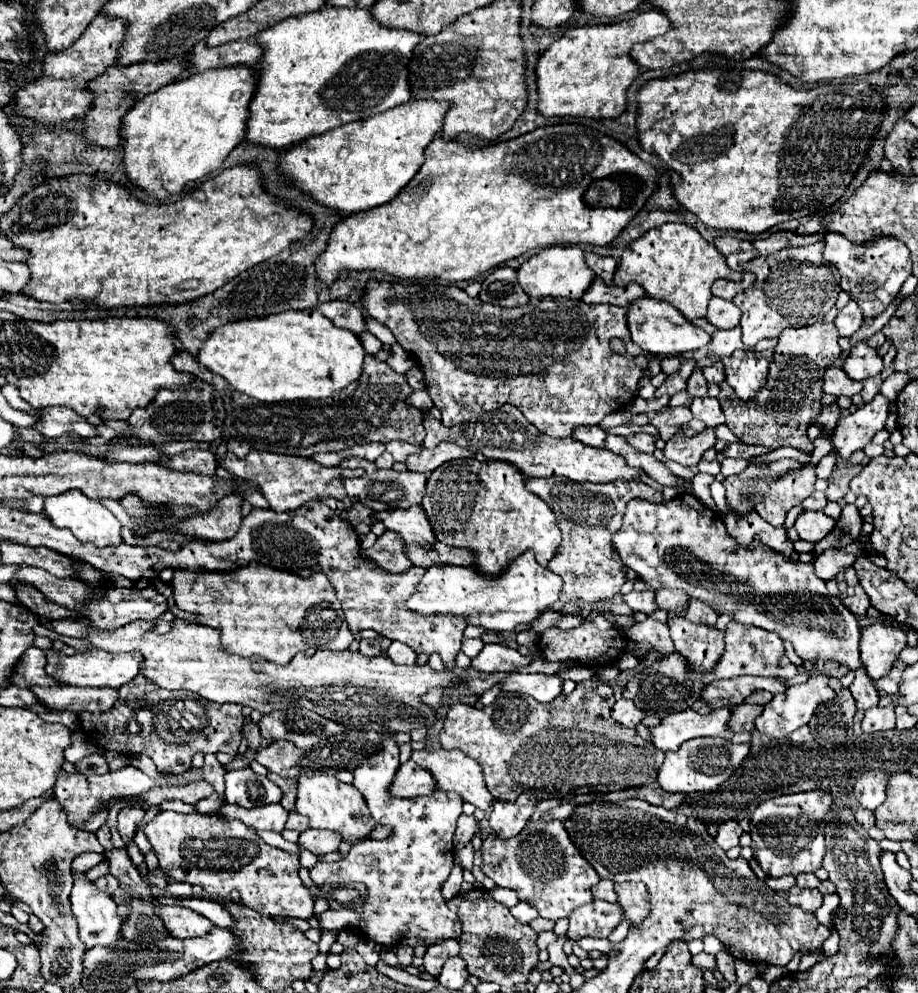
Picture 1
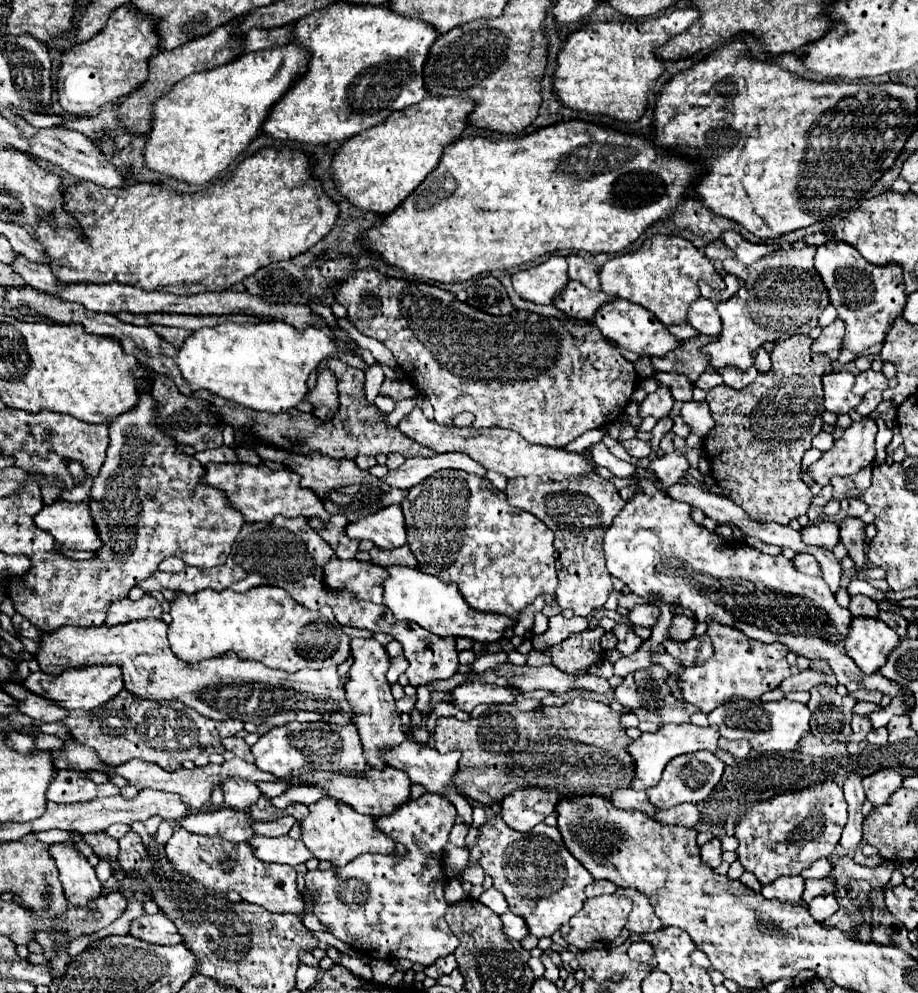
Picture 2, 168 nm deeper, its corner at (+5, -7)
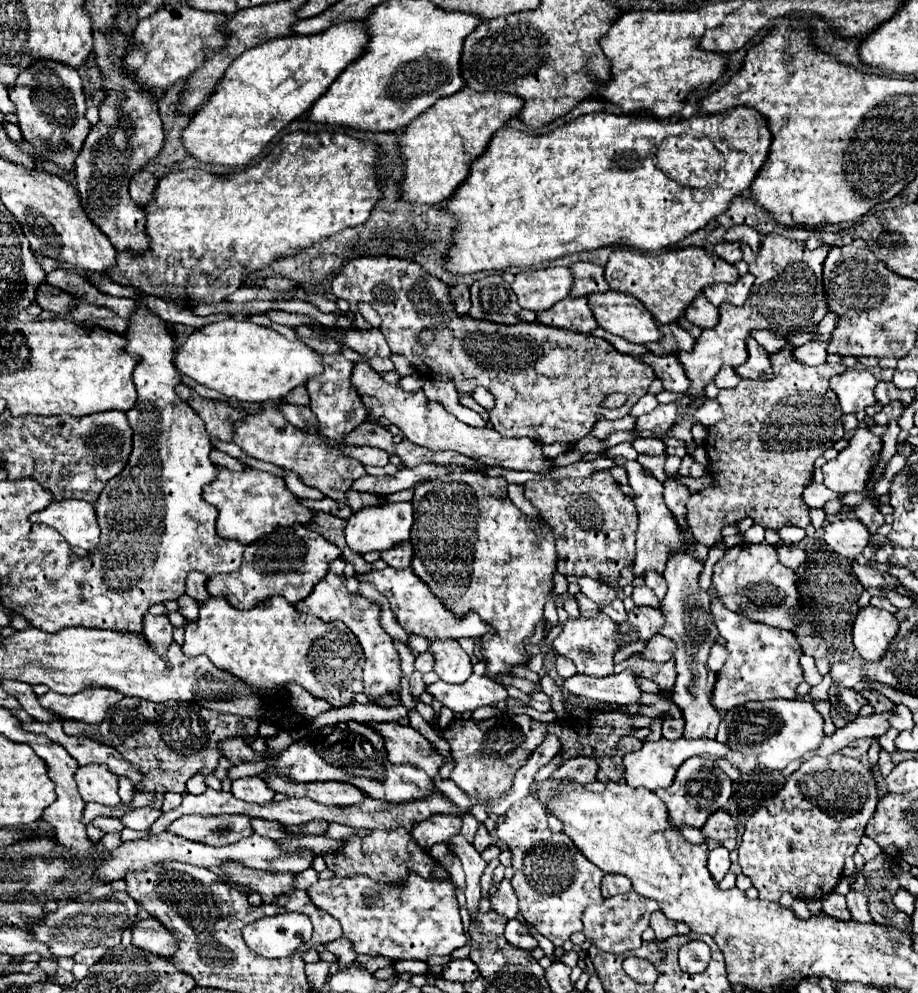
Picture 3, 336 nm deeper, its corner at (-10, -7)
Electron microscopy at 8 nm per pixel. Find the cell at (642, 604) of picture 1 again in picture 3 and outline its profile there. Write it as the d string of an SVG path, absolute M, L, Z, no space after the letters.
M648 586L634 588L634 592L632 592L632 600L634 600L636 606L652 606L652 608L658 608L658 606L660 606L656 594L654 594Z

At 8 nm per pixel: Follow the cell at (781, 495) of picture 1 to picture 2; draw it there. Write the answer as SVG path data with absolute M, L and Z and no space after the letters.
M797 334L797 336L791 336L791 338L787 338L787 340L777 340L777 342L775 342L775 350L771 352L771 370L769 370L769 372L757 376L757 380L755 380L753 384L749 384L749 388L743 388L743 390L733 390L733 388L729 388L729 386L725 386L725 384L715 386L715 388L711 388L711 390L707 392L707 398L705 398L705 402L709 404L711 416L713 416L713 420L715 420L713 430L703 438L703 456L705 456L707 462L711 464L711 476L715 478L715 482L717 482L721 488L727 488L727 490L729 490L729 498L731 498L735 504L739 504L739 506L747 512L747 516L749 516L751 520L755 520L755 522L759 522L759 524L777 522L777 524L787 526L787 524L789 524L791 520L795 520L797 516L807 514L809 504L811 504L811 498L813 498L813 494L811 494L811 490L807 488L807 484L799 478L799 470L801 470L801 458L803 458L803 454L811 448L811 440L823 430L823 418L821 418L821 414L825 412L825 406L823 406L821 376L823 376L825 372L831 372L833 368L831 368L831 360L829 360L825 354L815 354L815 352L811 352L811 342L813 342L813 340L811 340L809 336L805 336L805 334Z

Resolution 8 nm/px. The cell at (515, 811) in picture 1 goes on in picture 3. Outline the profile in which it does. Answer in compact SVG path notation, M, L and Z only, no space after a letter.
M573 758L565 761L550 780L572 778L572 782L576 782L576 784L588 784L588 782L596 780L596 768L598 766L593 758Z

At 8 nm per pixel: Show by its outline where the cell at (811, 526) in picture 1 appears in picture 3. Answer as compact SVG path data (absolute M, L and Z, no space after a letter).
M844 518L830 522L824 528L824 542L828 544L828 548L850 560L862 554L868 540L870 540L870 532L866 530L864 524L860 524L860 520Z

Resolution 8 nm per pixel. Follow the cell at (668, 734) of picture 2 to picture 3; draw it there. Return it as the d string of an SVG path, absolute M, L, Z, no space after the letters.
M680 736L676 740L666 740L666 738L660 738L658 742L644 742L644 746L640 750L634 750L634 752L628 752L628 756L624 756L624 778L626 778L626 784L638 788L648 788L648 790L658 790L658 788L666 788L672 784L674 780L674 774L676 770L680 768L682 762L686 762L688 758L692 756L710 756L710 758L722 758L728 754L728 744L722 744L718 740L710 740L710 738L686 738L686 736Z

